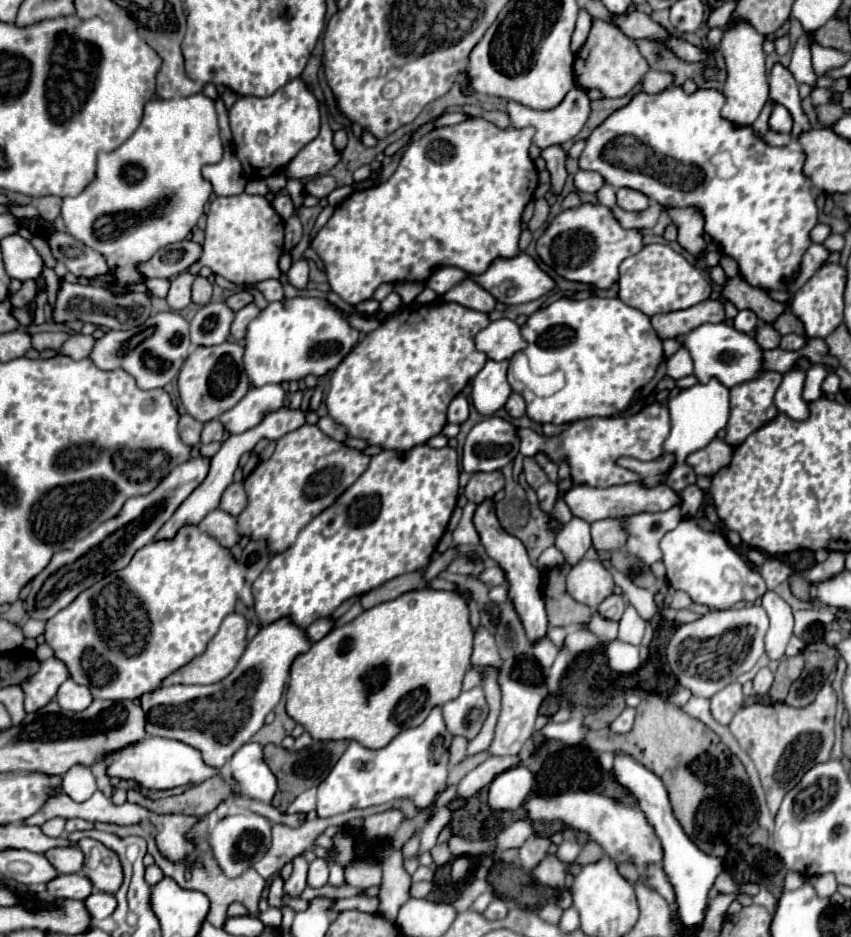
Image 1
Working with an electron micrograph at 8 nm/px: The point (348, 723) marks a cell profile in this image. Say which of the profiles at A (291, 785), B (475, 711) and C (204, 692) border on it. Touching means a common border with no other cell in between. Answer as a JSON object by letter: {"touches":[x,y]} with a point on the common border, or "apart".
{"A":{"touches":[331,740]},"B":{"touches":[453,699]},"C":{"touches":[291,665]}}

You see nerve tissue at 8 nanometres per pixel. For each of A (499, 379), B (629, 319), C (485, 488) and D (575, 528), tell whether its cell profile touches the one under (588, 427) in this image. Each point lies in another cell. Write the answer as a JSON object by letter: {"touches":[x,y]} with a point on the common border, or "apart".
{"A":"apart","B":{"touches":[595,416]},"C":"apart","D":"apart"}

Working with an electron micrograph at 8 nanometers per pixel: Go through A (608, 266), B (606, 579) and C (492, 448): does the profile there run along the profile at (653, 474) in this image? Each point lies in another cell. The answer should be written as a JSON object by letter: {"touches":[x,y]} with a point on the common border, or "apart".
{"A":"apart","B":"apart","C":"apart"}

